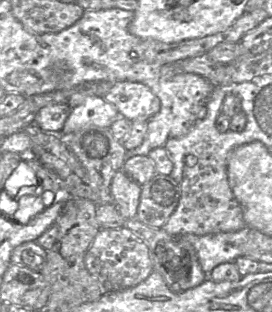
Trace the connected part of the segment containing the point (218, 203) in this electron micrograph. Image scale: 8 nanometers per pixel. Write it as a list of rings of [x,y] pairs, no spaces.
[[[208,157],[197,158],[194,166],[185,164],[178,206],[161,228],[171,236],[184,234],[203,236],[221,232],[236,232],[245,226],[241,206],[229,185],[227,162]]]

